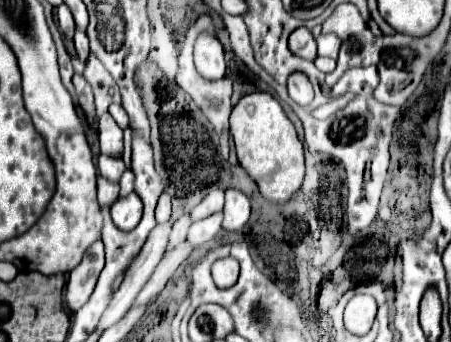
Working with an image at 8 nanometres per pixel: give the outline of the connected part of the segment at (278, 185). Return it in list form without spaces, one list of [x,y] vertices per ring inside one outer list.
[[[249,93],[241,97],[231,113],[231,135],[239,163],[257,183],[261,195],[273,203],[285,203],[301,187],[305,175],[303,143],[281,103],[271,93]]]

